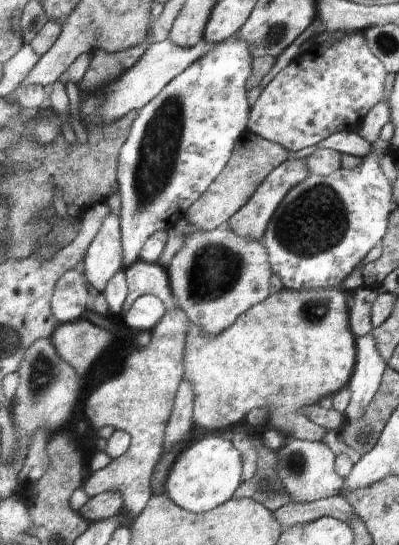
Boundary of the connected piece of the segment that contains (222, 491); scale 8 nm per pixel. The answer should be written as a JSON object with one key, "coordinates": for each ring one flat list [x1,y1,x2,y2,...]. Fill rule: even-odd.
{"coordinates":[[209,433,191,443,175,459,165,481,165,494,187,511,209,512,234,497,235,489,243,481,243,471,244,459,240,450,220,433]]}

